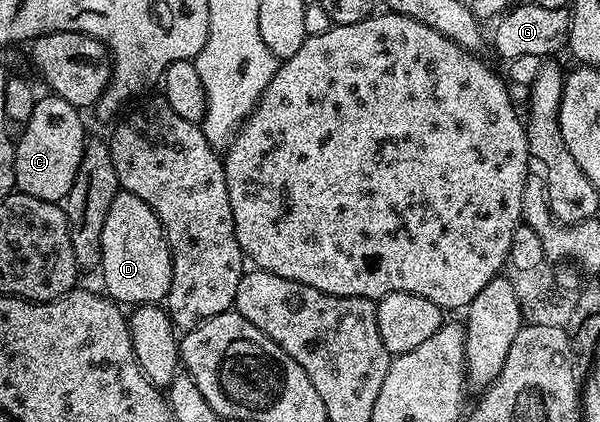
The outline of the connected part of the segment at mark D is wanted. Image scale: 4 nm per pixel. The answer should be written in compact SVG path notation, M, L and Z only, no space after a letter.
M120 189L109 206L101 231L99 266L103 270L102 289L106 297L120 304L131 302L132 307L139 307L147 303L162 303L167 297L169 284L173 280L173 260L167 243L167 231L157 220L153 208L127 190Z

